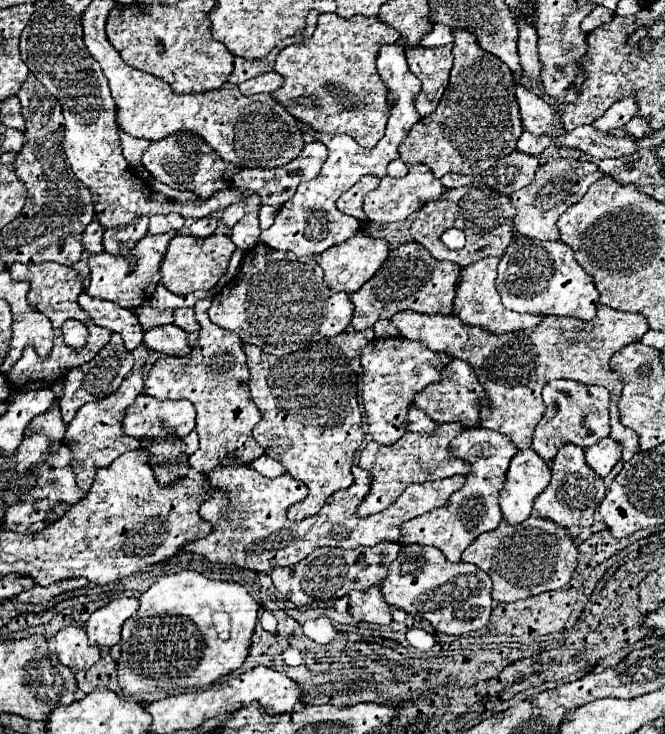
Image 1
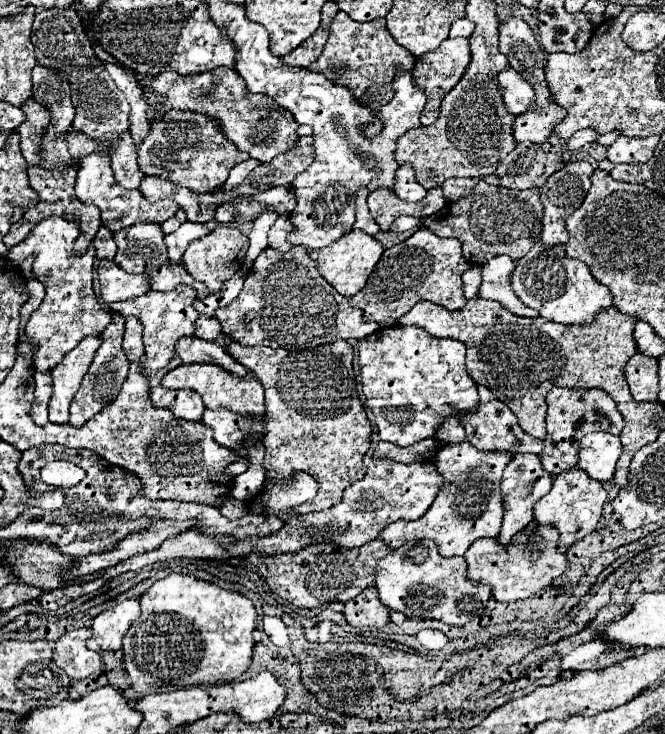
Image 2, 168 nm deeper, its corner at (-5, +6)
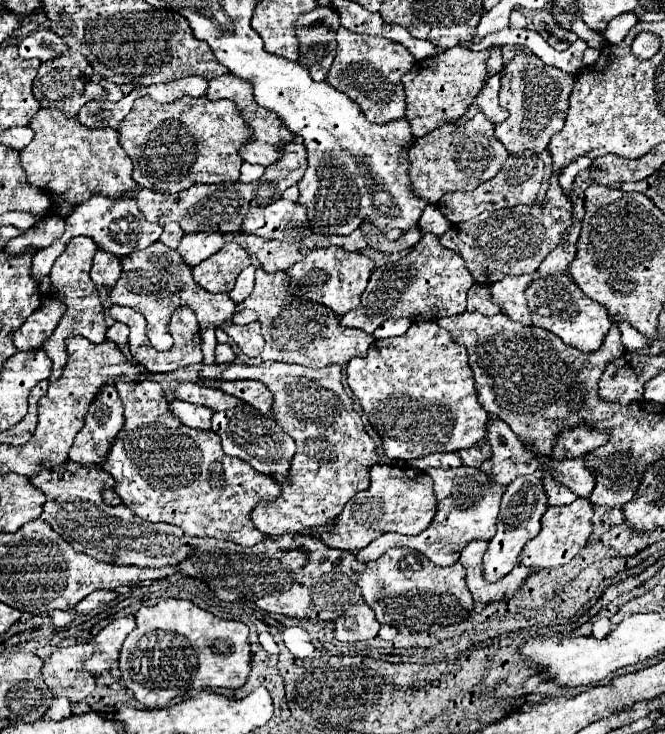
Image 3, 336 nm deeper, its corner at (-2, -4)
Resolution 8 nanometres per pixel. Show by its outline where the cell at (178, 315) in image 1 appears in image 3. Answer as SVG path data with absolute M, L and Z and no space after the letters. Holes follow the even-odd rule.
M217 344L215 348L215 362L221 364L221 362L233 362L233 350L229 344Z

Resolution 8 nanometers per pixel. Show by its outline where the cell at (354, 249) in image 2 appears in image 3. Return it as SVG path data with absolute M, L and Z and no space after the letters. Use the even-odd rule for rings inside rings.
M337 248L311 250L301 262L293 264L287 270L287 276L291 280L289 290L293 288L295 294L301 294L307 300L325 304L327 308L331 308L339 316L343 316L349 310L359 306L361 294L369 282L373 268L375 268L375 262L361 252L347 252L347 250L337 250Z

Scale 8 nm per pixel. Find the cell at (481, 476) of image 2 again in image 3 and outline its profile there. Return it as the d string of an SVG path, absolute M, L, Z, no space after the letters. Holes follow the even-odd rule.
M459 466L451 470L443 468L429 468L427 474L433 480L433 490L437 498L437 514L429 528L425 528L417 536L401 536L401 534L381 534L375 538L369 546L363 550L353 552L359 560L379 560L387 550L391 548L411 548L425 554L433 564L437 566L451 566L459 560L459 554L463 546L475 540L489 542L493 534L497 532L497 516L499 516L499 504L503 496L503 486L497 486L489 474L481 472L479 468L471 466Z

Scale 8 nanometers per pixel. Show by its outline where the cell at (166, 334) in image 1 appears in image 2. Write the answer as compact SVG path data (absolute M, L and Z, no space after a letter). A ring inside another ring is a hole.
M184 336L184 340L180 340L178 344L178 356L182 358L184 364L216 364L220 368L226 368L230 374L238 378L244 378L250 374L248 368L232 360L220 344L212 344L208 340Z

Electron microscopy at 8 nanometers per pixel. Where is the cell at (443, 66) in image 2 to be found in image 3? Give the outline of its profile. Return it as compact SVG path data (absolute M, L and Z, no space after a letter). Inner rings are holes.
M455 46L445 50L437 58L415 62L413 70L409 70L401 80L405 86L405 102L407 102L405 116L411 122L415 138L421 138L433 132L435 128L447 122L455 122L469 110L473 98L479 94L479 90L487 80L487 68L485 68L487 56L489 56L487 50L473 52L473 50Z

